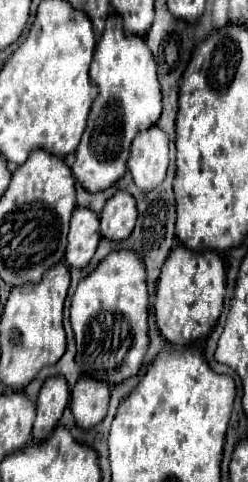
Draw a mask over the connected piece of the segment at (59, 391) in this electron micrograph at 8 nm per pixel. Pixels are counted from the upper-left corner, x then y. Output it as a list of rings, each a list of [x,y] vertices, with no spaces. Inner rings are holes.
[[[61,375],[49,377],[43,383],[37,397],[37,419],[33,425],[35,441],[43,441],[53,433],[67,403],[69,403],[69,385],[65,377]]]

